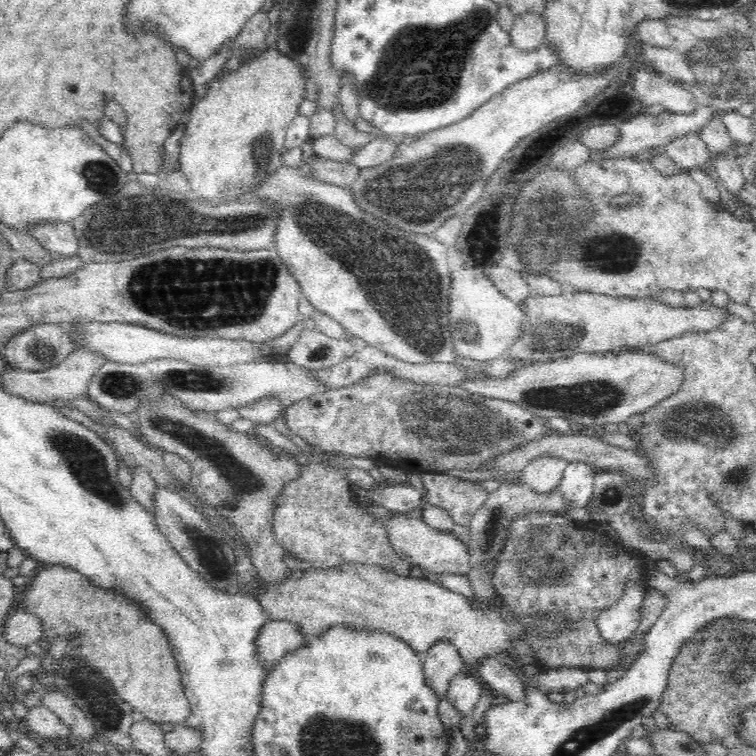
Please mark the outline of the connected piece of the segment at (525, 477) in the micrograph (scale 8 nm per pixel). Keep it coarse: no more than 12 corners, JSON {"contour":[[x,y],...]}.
{"contour":[[540,456],[521,471],[520,482],[538,494],[561,483],[568,462]]}

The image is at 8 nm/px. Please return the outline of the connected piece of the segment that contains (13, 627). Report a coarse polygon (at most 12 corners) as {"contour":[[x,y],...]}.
{"contour":[[15,609],[5,620],[8,644],[28,648],[40,640],[41,620]]}

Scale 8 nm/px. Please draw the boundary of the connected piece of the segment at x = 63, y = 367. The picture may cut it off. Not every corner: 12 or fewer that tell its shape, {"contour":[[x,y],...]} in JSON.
{"contour":[[80,347],[48,370],[4,370],[3,388],[40,403],[80,400],[107,361]]}

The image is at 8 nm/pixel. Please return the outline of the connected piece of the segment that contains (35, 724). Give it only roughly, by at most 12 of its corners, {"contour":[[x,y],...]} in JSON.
{"contour":[[28,708],[26,731],[34,737],[66,738],[71,732],[55,712]]}

